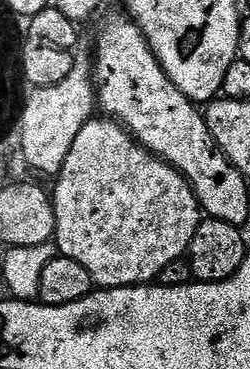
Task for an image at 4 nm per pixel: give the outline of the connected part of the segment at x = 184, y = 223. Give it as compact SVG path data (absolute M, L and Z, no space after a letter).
M92 119L76 135L68 159L53 182L54 241L59 254L76 259L92 275L95 286L103 289L129 289L157 282L168 263L183 260L189 254L192 235L204 219L194 189L178 170L139 145L117 121Z

